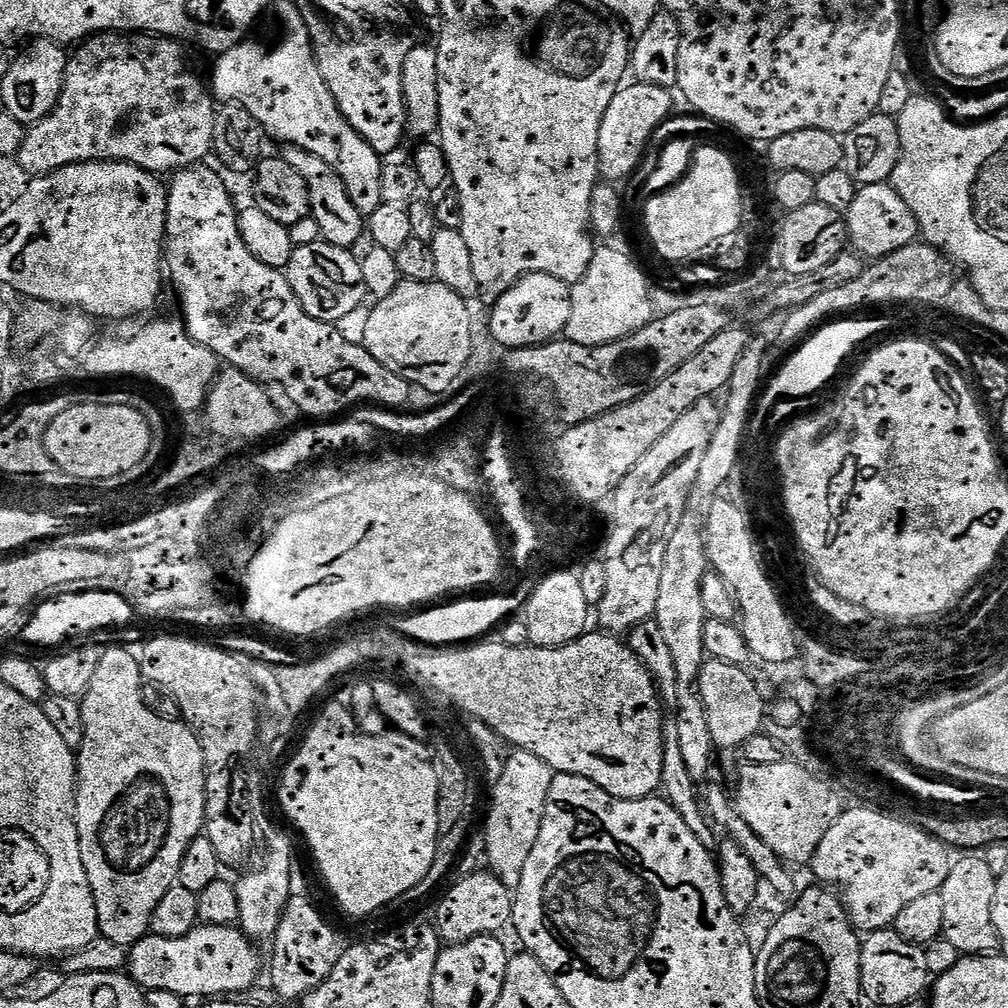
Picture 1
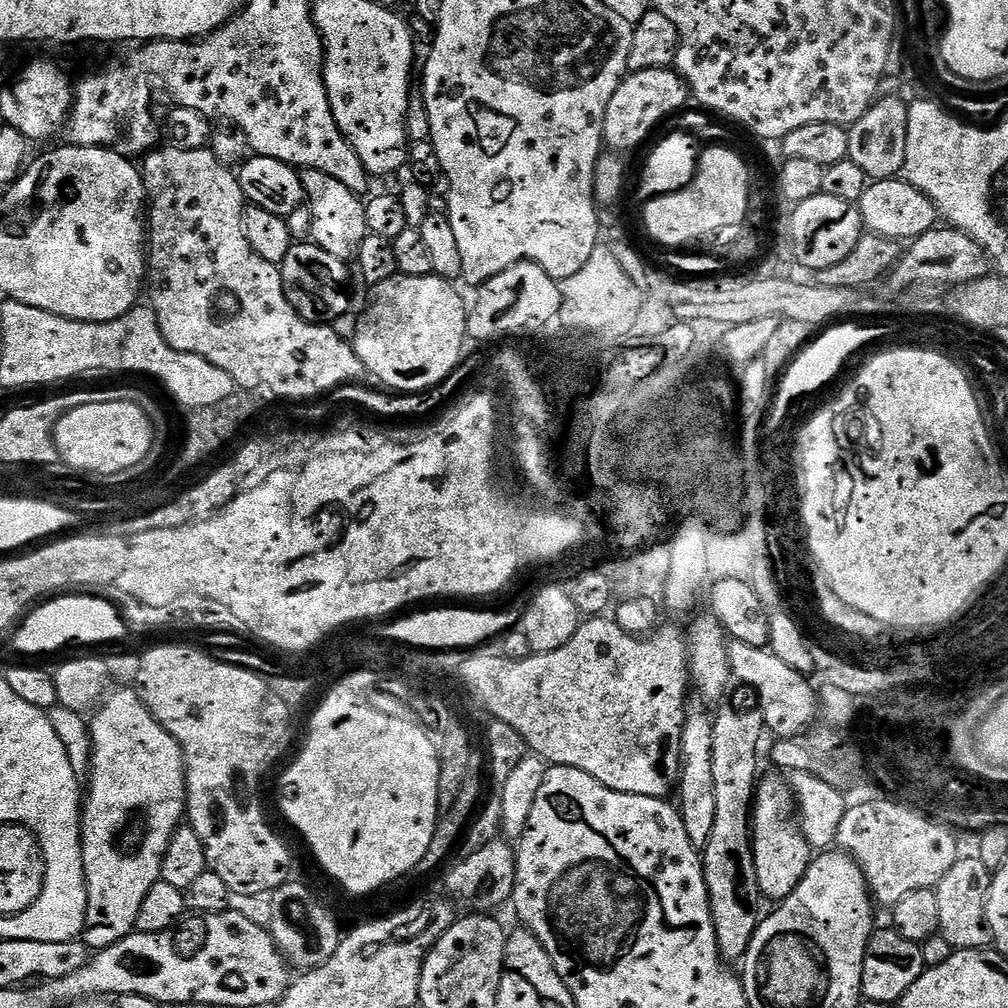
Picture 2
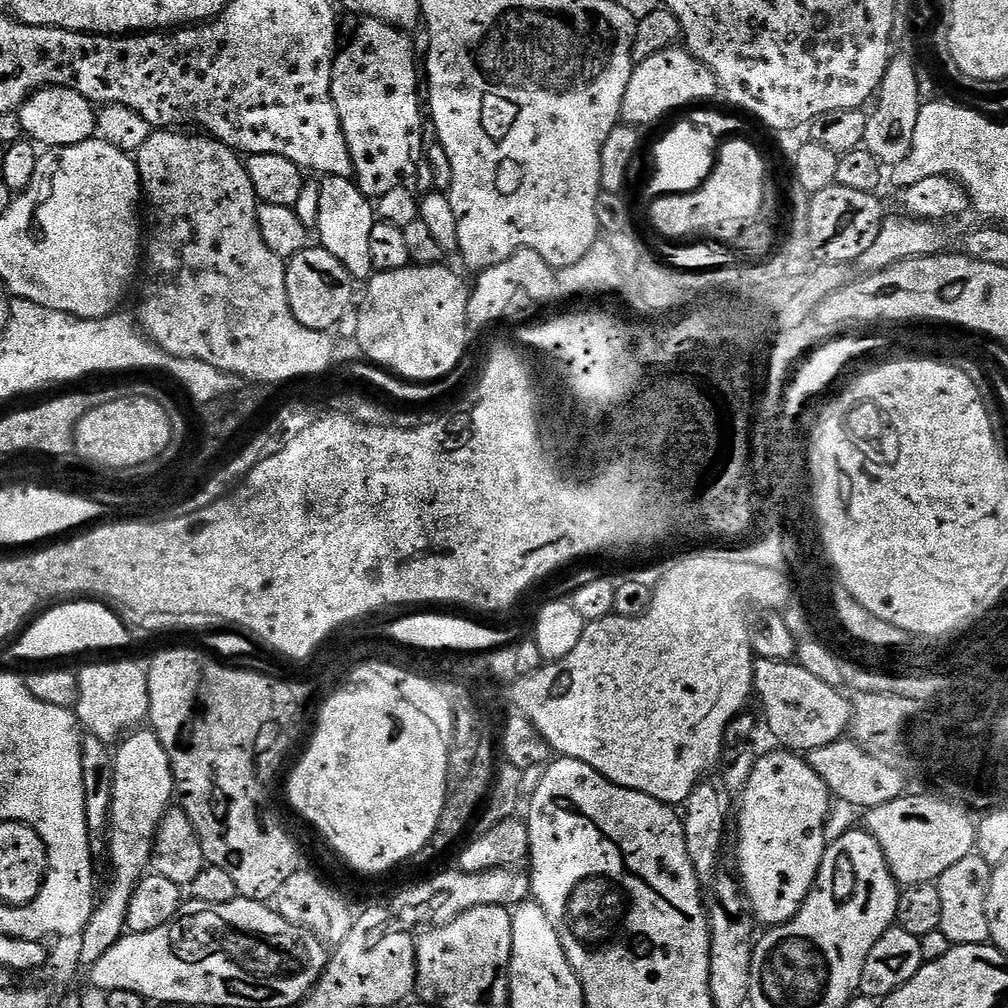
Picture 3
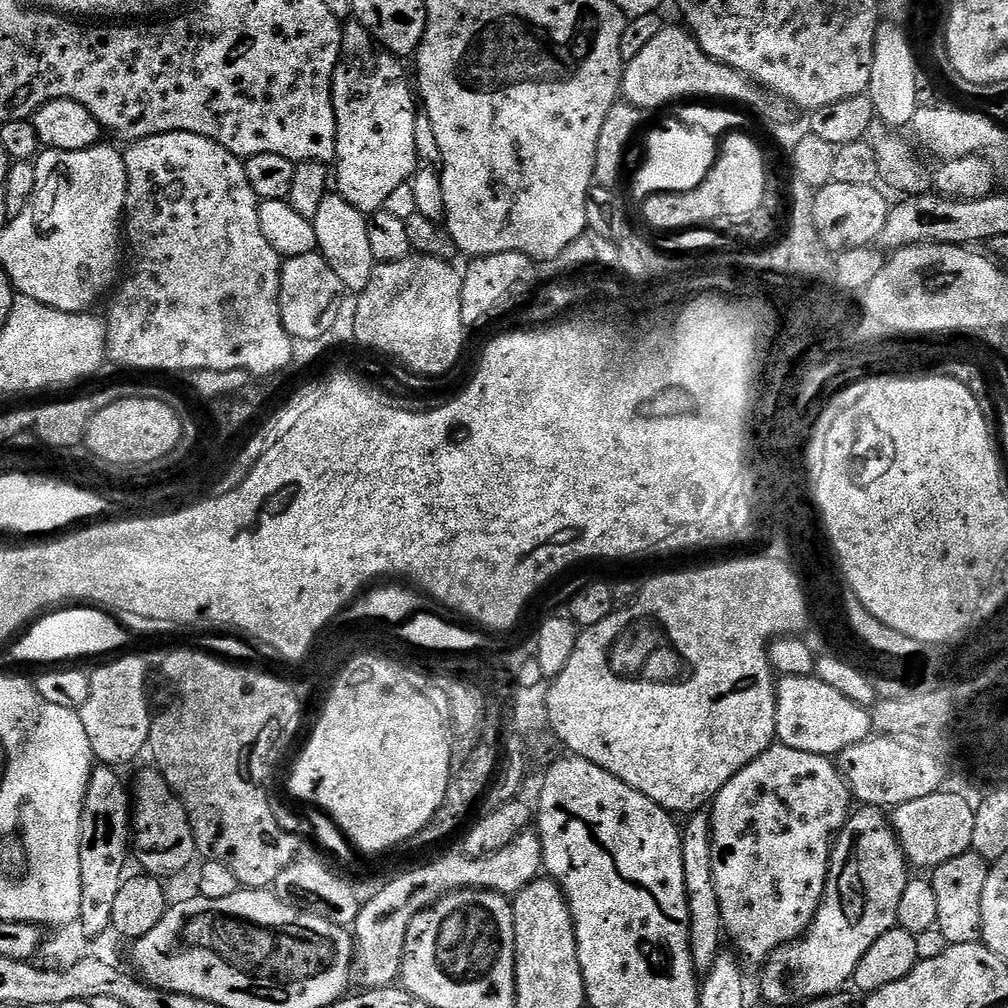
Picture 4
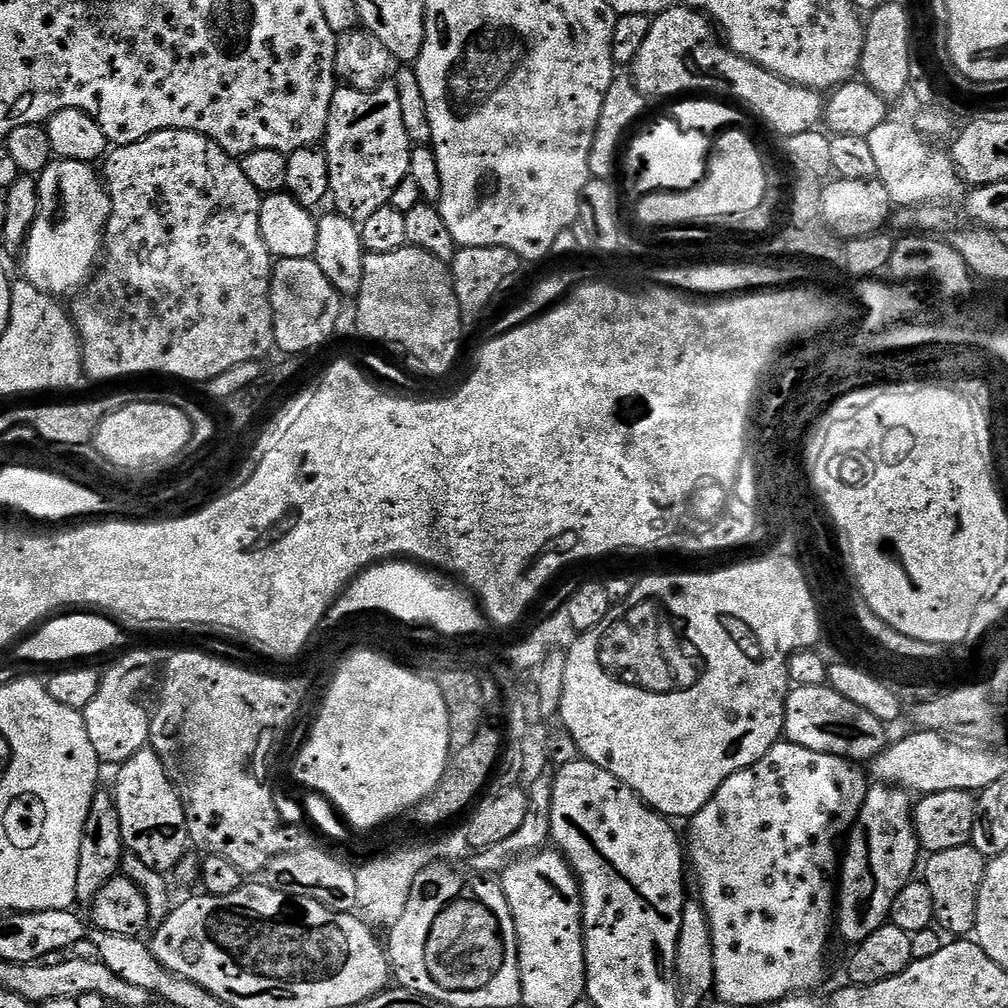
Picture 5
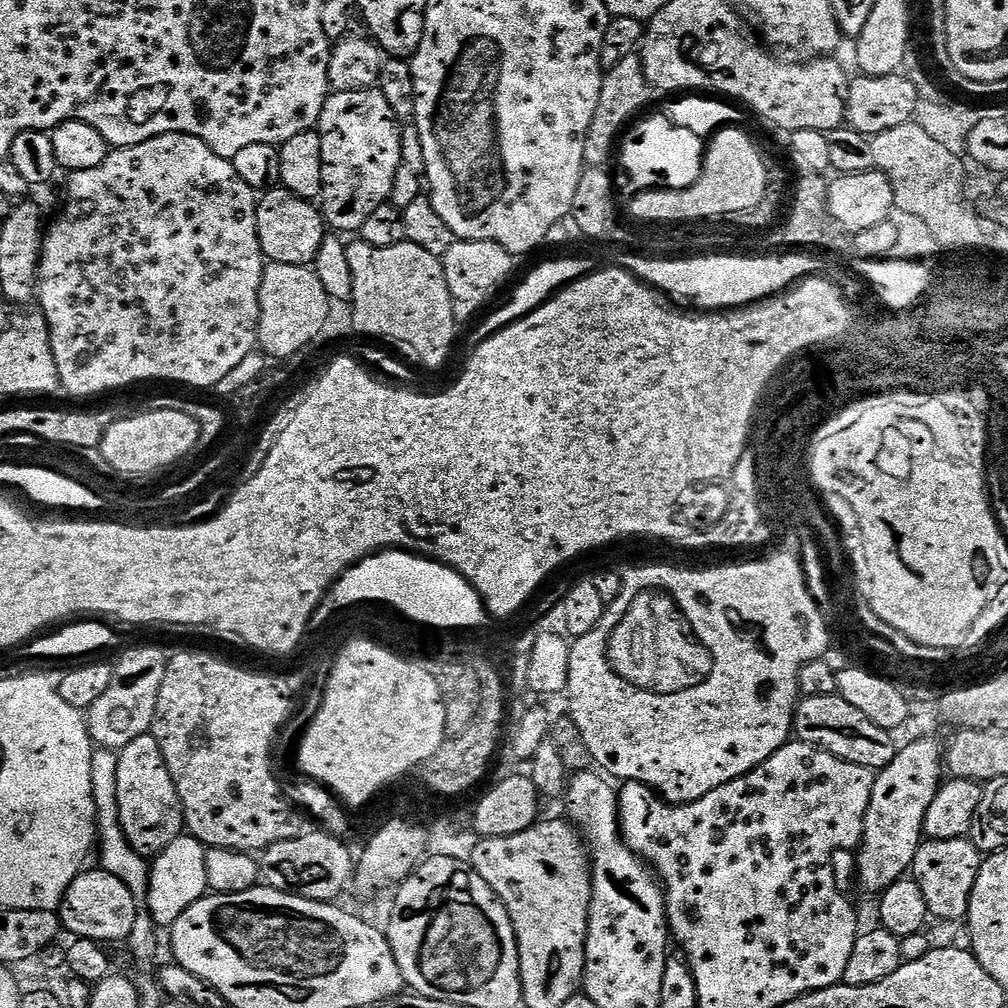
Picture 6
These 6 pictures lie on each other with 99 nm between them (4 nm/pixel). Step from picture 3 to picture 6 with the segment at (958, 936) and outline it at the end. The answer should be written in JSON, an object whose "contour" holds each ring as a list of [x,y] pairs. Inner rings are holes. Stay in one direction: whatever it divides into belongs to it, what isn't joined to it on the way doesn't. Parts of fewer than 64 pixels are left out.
{"contour":[[[950,838],[949,840],[925,839],[914,854],[910,869],[911,879],[922,886],[922,895],[926,897],[926,906],[933,917],[940,920],[963,921],[968,915],[970,898],[978,870],[982,863],[982,853],[971,839]]]}

